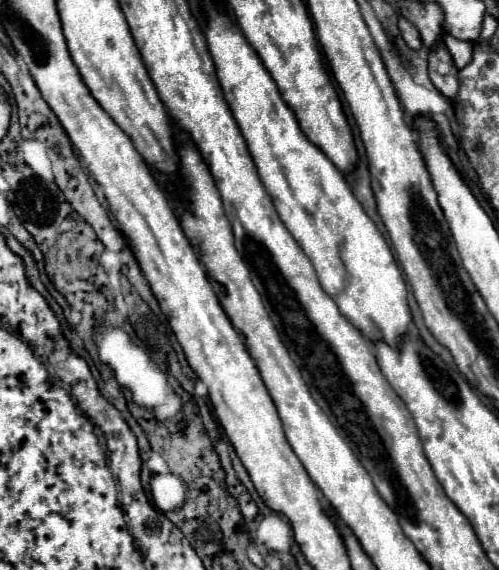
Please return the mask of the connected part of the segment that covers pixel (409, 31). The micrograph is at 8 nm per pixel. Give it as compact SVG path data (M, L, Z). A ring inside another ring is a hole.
M400 17L400 19L398 19L398 29L400 29L400 35L402 35L402 39L406 41L406 45L408 45L410 49L420 49L420 47L422 47L420 33L416 31L416 27L414 27L408 19Z

